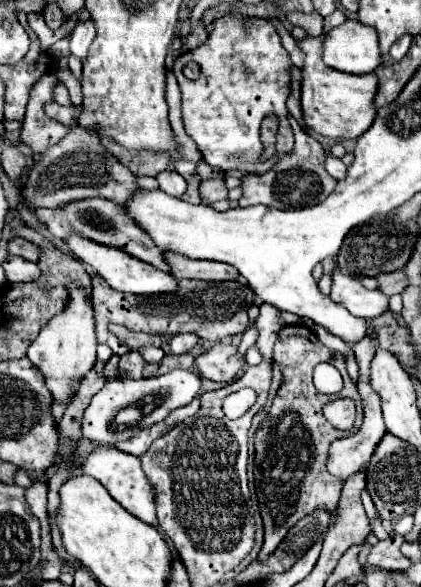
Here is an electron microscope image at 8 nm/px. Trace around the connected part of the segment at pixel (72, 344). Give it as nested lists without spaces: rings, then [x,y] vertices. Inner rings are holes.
[[[68,284],[70,302],[64,312],[56,314],[38,334],[28,348],[30,362],[44,374],[46,386],[54,402],[66,402],[72,398],[72,388],[82,382],[84,374],[92,370],[96,362],[96,332],[94,332],[94,310],[86,302],[86,294],[78,284]]]

